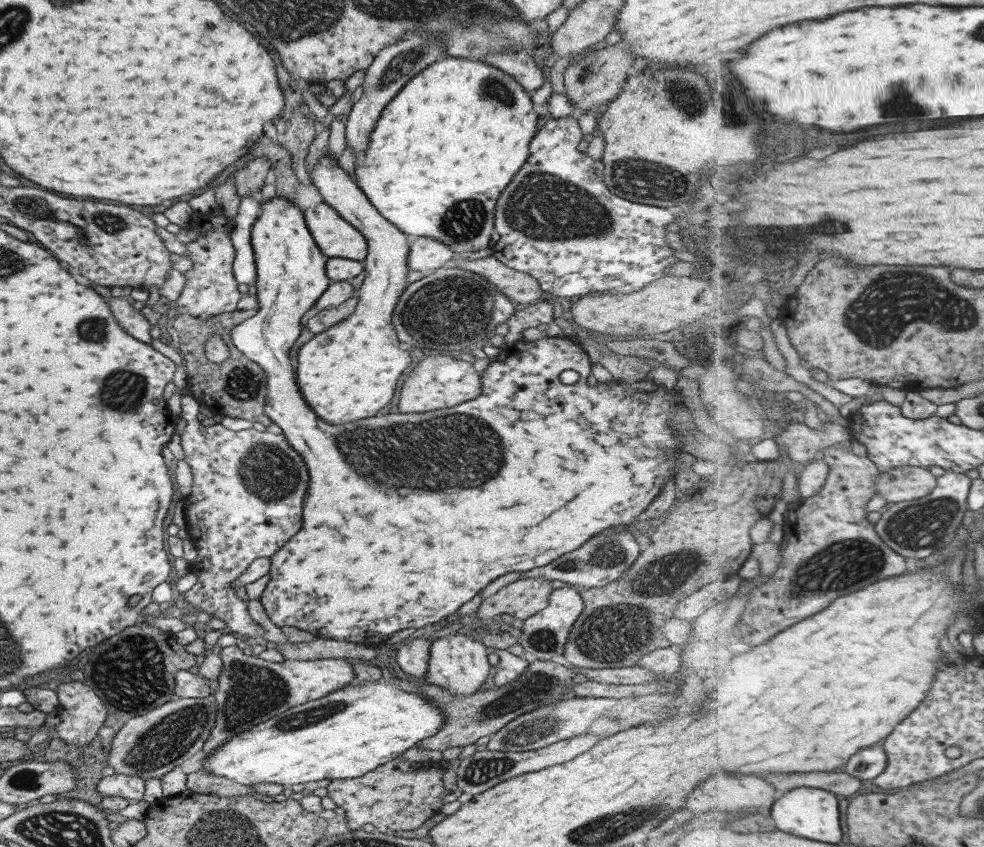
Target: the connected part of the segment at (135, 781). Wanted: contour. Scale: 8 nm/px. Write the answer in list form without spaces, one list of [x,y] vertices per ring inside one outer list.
[[[115,773],[112,776],[101,778],[95,788],[102,797],[119,796],[137,802],[142,799],[144,786],[145,780],[139,778],[139,776],[126,776]]]

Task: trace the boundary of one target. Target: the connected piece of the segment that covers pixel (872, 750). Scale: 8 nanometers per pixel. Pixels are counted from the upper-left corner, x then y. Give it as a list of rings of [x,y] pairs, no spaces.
[[[881,743],[857,752],[845,765],[844,772],[868,784],[881,777],[885,769],[887,769],[887,752]]]

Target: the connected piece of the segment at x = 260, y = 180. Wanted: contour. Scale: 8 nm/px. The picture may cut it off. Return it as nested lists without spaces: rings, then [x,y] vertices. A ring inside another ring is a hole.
[[[265,158],[249,160],[243,168],[235,170],[235,188],[239,198],[245,195],[259,196],[259,190],[263,183],[270,177],[270,162]]]

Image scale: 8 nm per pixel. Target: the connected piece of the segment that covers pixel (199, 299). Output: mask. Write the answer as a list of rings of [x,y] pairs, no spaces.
[[[216,206],[206,217],[200,217],[198,212],[193,212],[187,228],[198,231],[198,236],[185,243],[186,257],[192,264],[191,270],[182,274],[185,284],[175,300],[176,311],[179,315],[188,314],[193,318],[211,321],[212,318],[235,310],[241,296],[232,274],[234,248],[229,236],[230,223],[221,214],[219,206]]]

